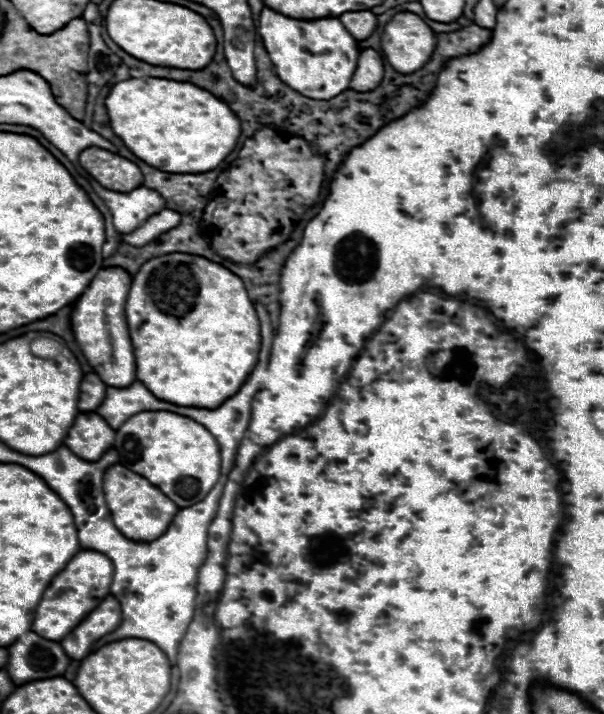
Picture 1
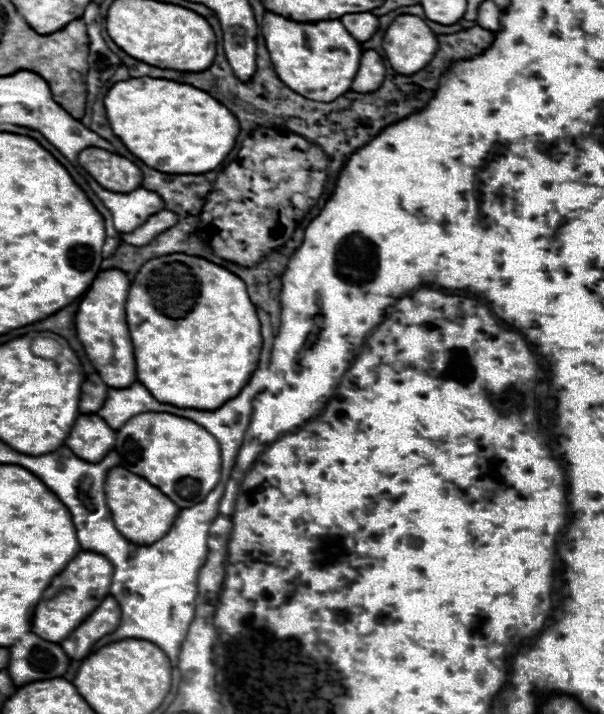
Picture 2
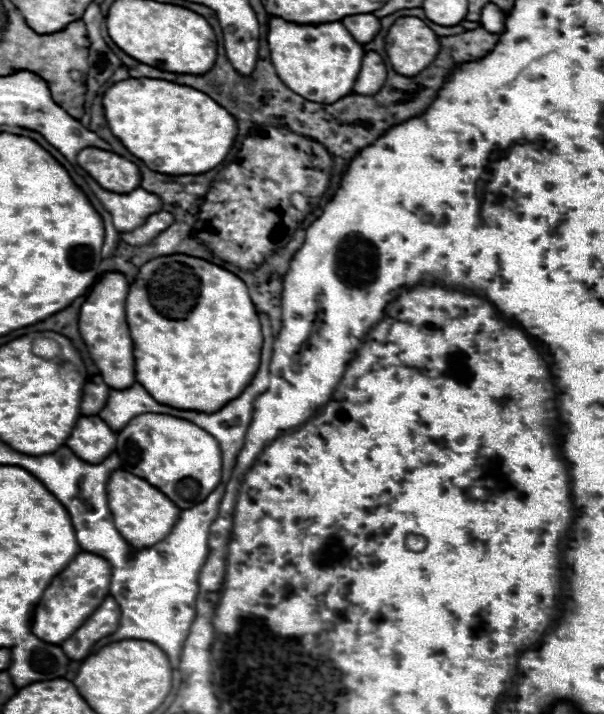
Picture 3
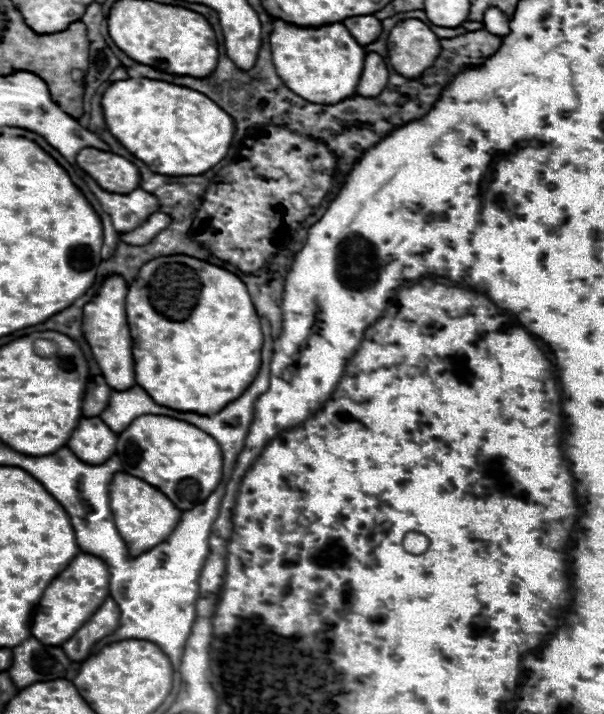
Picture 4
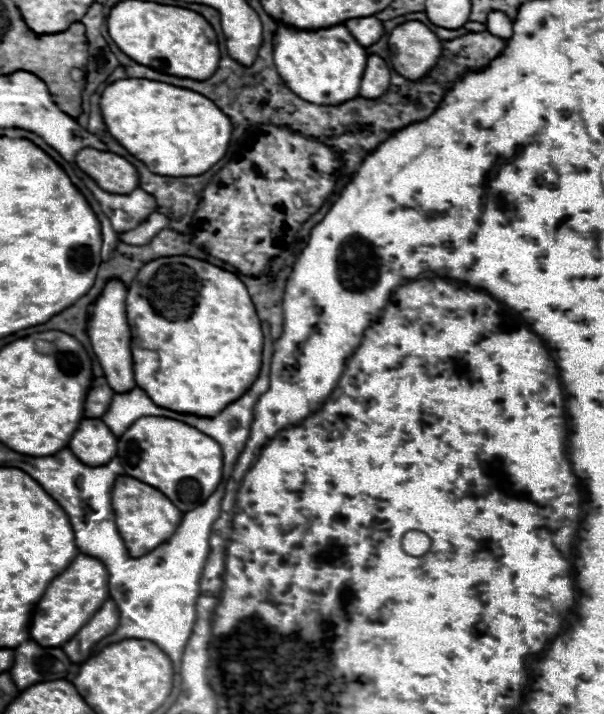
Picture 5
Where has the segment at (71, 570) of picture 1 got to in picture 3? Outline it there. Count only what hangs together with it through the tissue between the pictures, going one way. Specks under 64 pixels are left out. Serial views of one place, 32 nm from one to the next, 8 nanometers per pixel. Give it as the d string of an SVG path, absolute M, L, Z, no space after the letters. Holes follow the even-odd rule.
M80 552L70 562L68 570L64 570L64 574L58 574L52 580L52 586L44 590L44 598L40 600L40 606L36 606L36 614L32 618L32 634L36 634L44 642L62 644L104 602L104 598L110 592L110 578L110 564L102 556L96 556L92 552Z

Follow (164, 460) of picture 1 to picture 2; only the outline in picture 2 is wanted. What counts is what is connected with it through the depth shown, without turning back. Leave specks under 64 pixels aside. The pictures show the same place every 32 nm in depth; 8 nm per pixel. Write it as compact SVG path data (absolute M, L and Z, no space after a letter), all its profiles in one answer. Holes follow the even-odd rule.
M166 412L138 414L128 420L128 426L116 430L114 450L120 454L120 464L126 470L146 478L180 508L202 502L220 480L220 448L216 438L200 424L182 416Z

